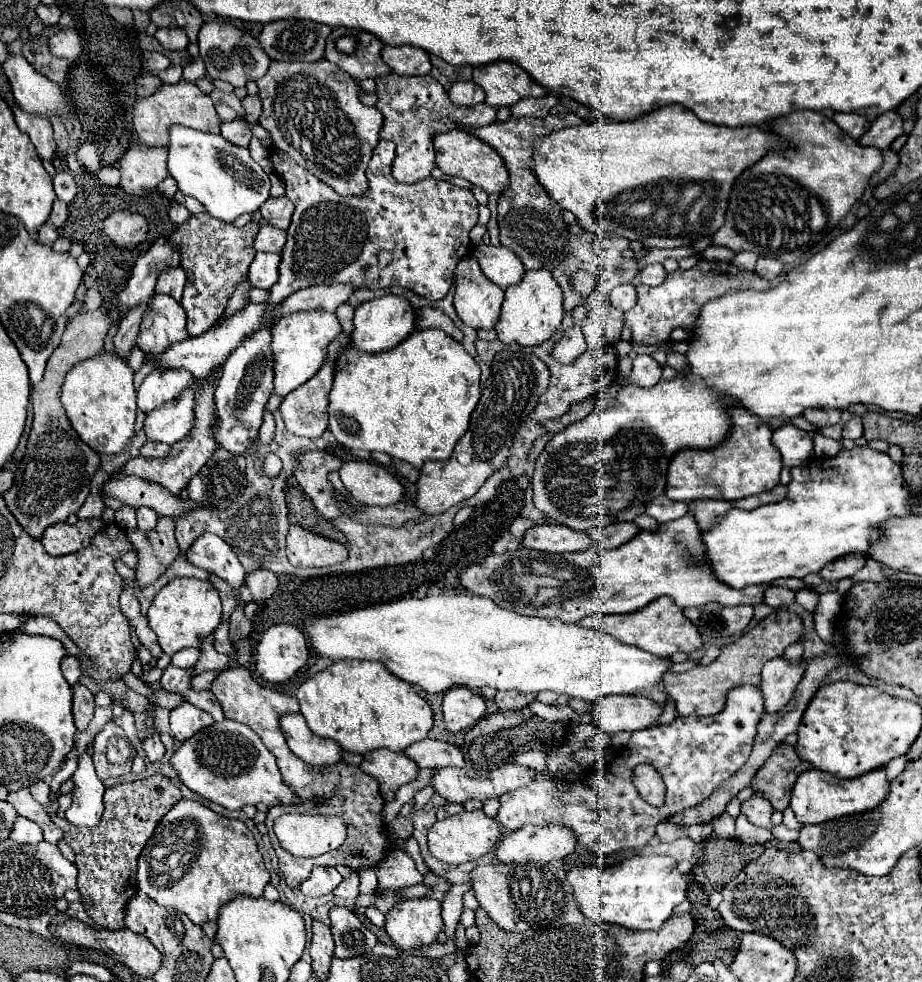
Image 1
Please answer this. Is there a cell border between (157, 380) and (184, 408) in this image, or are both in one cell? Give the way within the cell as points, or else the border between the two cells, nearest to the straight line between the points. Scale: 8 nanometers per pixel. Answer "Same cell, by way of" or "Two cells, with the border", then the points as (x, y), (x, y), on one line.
Two cells, with the border (146, 414), (161, 407), (164, 403), (177, 401), (178, 397), (186, 389), (192, 387), (195, 380)

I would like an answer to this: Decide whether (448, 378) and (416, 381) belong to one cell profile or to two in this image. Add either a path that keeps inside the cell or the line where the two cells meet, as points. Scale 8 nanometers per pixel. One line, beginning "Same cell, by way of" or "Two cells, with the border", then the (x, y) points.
Same cell, by way of (432, 379)

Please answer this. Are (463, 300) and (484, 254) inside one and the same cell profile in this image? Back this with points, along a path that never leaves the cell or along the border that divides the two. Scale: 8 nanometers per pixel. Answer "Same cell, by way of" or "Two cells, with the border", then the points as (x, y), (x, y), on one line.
Two cells, with the border (470, 255), (474, 256), (474, 259), (478, 262), (482, 273), (492, 283), (505, 290)

